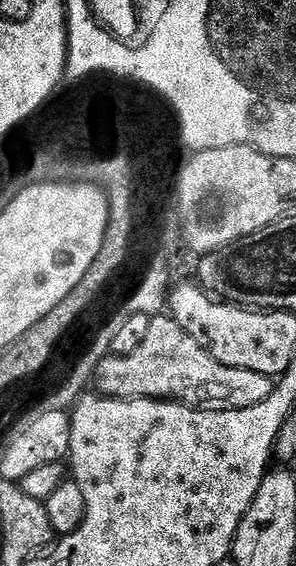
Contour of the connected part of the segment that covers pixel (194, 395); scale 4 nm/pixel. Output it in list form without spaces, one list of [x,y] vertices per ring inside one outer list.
[[[157,314],[151,317],[150,328],[146,333],[146,338],[144,338],[142,344],[133,353],[126,354],[125,356],[109,354],[101,361],[100,365],[96,368],[94,384],[101,388],[97,389],[103,395],[115,396],[118,400],[142,400],[145,398],[150,400],[167,400],[171,398],[181,404],[203,406],[210,410],[246,410],[250,406],[258,406],[258,402],[266,402],[270,398],[274,387],[274,380],[273,377],[267,376],[266,374],[257,374],[255,370],[238,370],[230,366],[222,366],[222,362],[218,362],[218,358],[214,358],[202,346],[198,346],[198,342],[194,342],[194,338],[190,338],[190,334],[186,334],[186,330],[182,330],[182,326],[178,326],[178,322],[174,322],[171,315]]]

